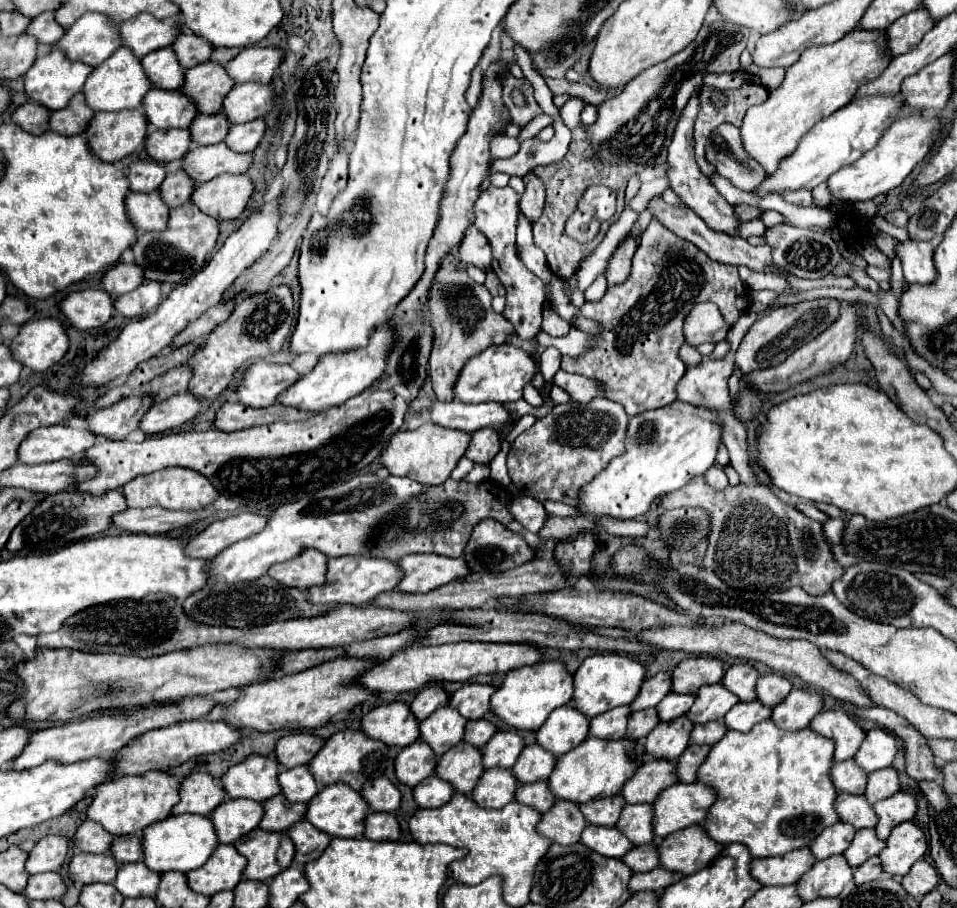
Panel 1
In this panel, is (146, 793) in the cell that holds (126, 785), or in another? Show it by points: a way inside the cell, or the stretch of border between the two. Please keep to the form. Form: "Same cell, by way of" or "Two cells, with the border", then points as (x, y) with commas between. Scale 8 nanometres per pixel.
Same cell, by way of (140, 786)

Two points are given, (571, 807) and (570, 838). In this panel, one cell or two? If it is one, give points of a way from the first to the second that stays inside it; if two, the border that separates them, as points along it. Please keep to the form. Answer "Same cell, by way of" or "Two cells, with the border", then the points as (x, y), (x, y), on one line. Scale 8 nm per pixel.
Same cell, by way of (577, 828)

